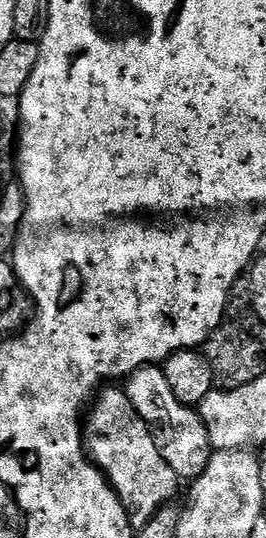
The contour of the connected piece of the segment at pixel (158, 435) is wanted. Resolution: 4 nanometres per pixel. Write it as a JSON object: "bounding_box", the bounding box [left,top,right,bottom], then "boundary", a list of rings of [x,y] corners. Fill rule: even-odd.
{"bounding_box":[123,366,214,481],"boundary":[[[160,366],[141,367],[130,375],[123,387],[129,394],[131,405],[139,413],[139,417],[149,427],[159,453],[163,453],[163,461],[175,469],[178,480],[192,481],[198,479],[207,469],[214,448],[208,437],[208,429],[192,407],[184,407],[171,393],[171,385],[167,385],[167,377]]]}

